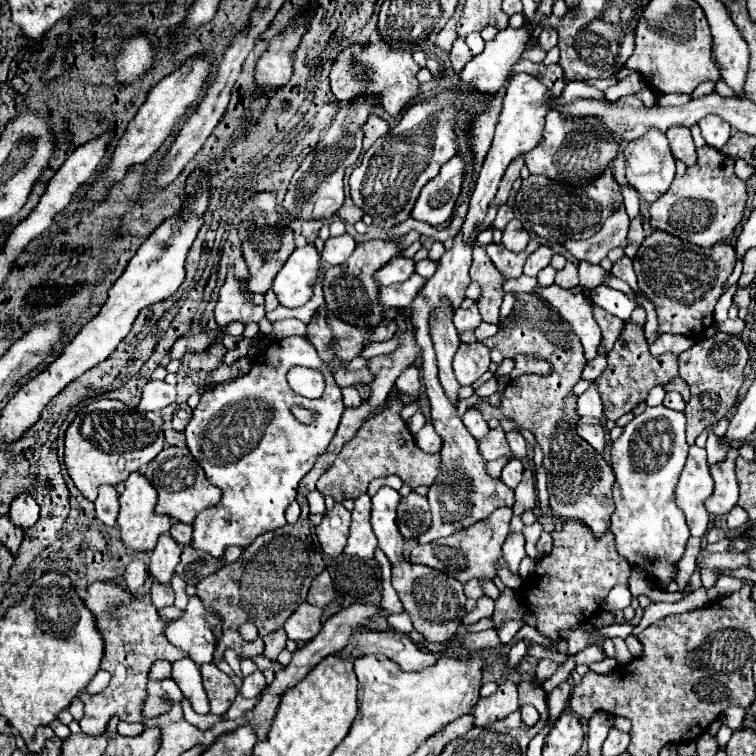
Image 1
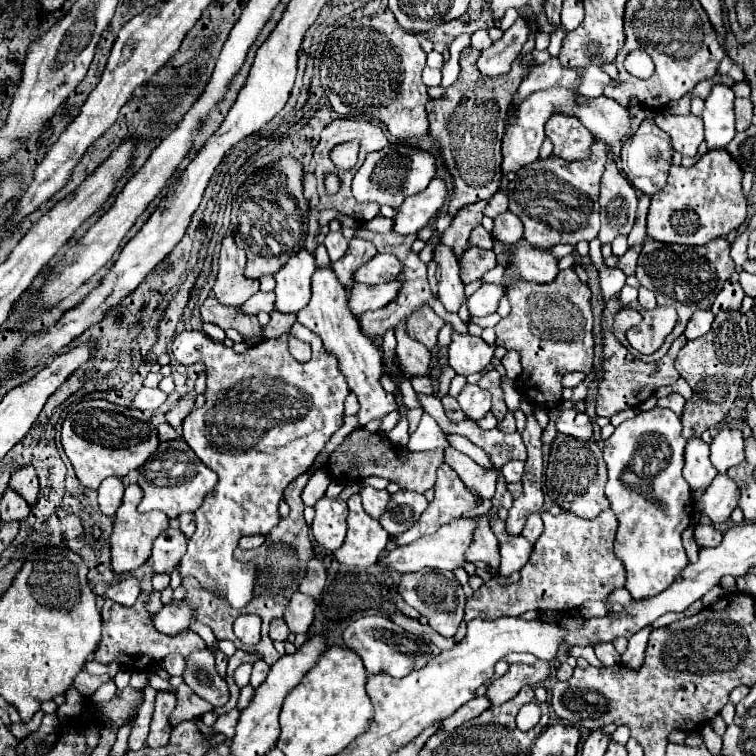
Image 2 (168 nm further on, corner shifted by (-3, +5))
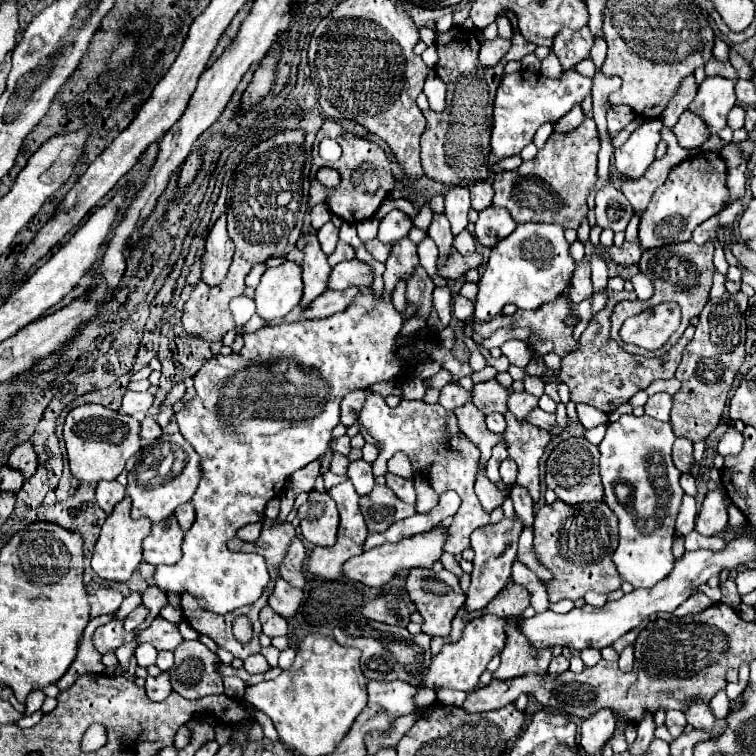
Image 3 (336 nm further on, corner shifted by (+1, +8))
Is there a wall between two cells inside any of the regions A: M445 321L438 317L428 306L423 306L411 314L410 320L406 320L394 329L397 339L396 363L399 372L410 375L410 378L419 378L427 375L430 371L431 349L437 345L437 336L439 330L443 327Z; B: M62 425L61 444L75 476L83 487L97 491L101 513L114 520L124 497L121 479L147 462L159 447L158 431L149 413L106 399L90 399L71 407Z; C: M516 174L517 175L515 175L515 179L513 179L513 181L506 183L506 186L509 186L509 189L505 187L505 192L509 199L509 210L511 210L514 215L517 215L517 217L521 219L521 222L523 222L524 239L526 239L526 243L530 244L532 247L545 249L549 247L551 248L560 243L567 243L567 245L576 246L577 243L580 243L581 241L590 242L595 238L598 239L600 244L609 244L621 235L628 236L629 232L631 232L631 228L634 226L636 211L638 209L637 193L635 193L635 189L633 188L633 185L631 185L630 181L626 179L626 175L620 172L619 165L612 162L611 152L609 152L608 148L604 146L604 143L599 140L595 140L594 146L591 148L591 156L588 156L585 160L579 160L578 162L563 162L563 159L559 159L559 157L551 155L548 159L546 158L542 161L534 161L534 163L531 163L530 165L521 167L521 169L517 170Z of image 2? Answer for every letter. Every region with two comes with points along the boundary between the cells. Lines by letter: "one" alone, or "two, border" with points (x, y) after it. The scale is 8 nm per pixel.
A: two, border (405, 321), (405, 331), (430, 350)
B: two, border (120, 479), (112, 475), (107, 476), (96, 489)
C: two, border (608, 151), (599, 184), (599, 230), (597, 237)

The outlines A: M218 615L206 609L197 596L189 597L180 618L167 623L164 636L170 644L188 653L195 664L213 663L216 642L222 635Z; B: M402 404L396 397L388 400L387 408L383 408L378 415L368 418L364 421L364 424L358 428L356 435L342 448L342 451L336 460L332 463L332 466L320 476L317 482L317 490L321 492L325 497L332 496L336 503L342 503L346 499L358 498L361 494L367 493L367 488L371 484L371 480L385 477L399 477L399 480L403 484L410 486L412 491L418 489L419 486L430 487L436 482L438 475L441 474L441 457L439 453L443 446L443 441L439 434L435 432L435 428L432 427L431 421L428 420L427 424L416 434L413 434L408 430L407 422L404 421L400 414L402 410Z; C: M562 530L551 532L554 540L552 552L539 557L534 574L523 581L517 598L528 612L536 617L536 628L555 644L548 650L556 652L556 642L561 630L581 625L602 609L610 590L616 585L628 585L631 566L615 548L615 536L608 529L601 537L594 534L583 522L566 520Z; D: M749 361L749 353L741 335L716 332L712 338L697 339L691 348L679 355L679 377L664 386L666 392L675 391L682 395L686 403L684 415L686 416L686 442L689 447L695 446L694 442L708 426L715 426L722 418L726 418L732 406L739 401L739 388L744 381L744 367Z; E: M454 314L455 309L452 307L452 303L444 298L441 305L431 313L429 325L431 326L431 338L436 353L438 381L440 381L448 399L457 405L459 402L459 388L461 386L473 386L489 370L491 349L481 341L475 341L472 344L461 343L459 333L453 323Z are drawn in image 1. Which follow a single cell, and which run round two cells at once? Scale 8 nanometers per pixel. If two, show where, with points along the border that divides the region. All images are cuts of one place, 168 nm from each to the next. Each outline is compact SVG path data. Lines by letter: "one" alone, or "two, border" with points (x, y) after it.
A: one
B: two, border (415, 437), (415, 443), (419, 447), (428, 452), (438, 453)
C: one
D: two, border (678, 377), (681, 377), (689, 388), (690, 397), (686, 403)
E: two, border (461, 343), (453, 356), (451, 364), (454, 377), (461, 385)

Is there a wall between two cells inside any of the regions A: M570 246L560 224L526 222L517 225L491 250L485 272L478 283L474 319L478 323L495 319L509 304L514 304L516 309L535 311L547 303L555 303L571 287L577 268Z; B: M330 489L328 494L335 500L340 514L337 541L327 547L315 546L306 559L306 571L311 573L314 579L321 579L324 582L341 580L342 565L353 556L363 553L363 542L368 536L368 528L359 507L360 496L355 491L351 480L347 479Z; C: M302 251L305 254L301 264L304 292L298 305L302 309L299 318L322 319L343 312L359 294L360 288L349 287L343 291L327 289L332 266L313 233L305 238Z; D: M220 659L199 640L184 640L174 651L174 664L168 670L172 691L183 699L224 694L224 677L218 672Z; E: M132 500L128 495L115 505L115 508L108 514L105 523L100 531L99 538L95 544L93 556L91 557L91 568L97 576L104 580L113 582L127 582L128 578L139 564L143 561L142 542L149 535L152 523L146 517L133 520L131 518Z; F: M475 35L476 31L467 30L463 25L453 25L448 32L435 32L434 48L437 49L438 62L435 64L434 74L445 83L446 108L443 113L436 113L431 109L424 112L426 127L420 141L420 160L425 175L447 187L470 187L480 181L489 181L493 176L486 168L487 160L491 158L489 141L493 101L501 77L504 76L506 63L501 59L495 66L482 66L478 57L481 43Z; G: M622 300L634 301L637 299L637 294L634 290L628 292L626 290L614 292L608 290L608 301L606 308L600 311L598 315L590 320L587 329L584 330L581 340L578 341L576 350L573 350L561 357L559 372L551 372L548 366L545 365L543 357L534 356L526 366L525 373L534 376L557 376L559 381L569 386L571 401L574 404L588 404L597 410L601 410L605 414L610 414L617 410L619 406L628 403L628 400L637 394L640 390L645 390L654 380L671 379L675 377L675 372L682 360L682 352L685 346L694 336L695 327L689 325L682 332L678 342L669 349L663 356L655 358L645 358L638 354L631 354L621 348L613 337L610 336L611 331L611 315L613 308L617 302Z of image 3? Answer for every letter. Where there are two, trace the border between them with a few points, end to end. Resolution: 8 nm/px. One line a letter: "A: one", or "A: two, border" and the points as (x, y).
A: one
B: one
C: two, border (327, 289), (314, 299), (302, 309)
D: one
E: one
F: one
G: one

